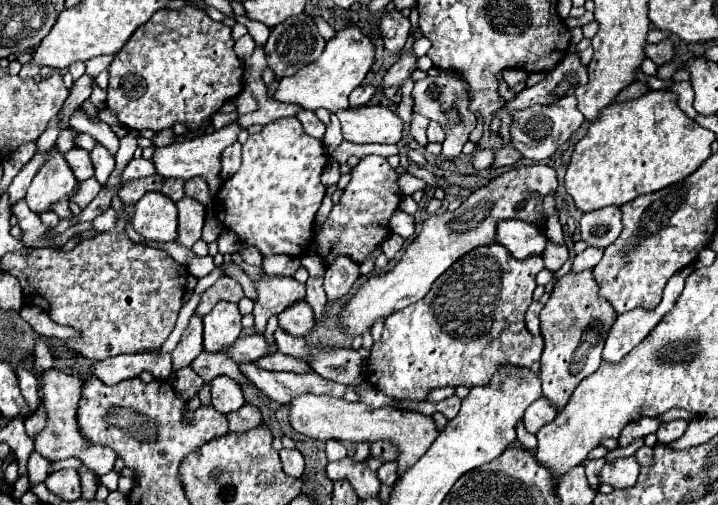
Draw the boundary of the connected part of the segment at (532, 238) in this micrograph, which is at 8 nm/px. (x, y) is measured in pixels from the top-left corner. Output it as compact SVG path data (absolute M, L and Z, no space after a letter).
M522 220L500 222L496 238L504 248L508 248L508 252L516 260L524 260L528 256L540 256L546 248L544 234L532 224Z

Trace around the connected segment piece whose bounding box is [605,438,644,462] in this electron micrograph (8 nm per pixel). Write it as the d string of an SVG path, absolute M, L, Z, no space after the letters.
M644 438L637 439L626 448L617 448L612 451L609 451L605 456L605 460L606 462L611 462L616 458L632 456L643 445L644 445Z

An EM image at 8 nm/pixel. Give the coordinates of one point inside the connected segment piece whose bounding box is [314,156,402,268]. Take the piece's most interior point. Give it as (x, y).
(360, 222)

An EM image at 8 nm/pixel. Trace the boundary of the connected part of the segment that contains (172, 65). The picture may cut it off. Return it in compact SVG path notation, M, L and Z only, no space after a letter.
M182 6L180 10L160 10L144 28L138 28L132 34L132 40L124 44L124 48L114 56L110 68L110 86L108 86L108 108L118 114L118 120L132 128L142 130L150 128L154 132L172 128L176 122L188 126L188 130L196 130L206 124L206 120L220 110L220 106L242 92L242 76L244 64L234 54L232 30L222 22L214 22L208 14L198 6Z

